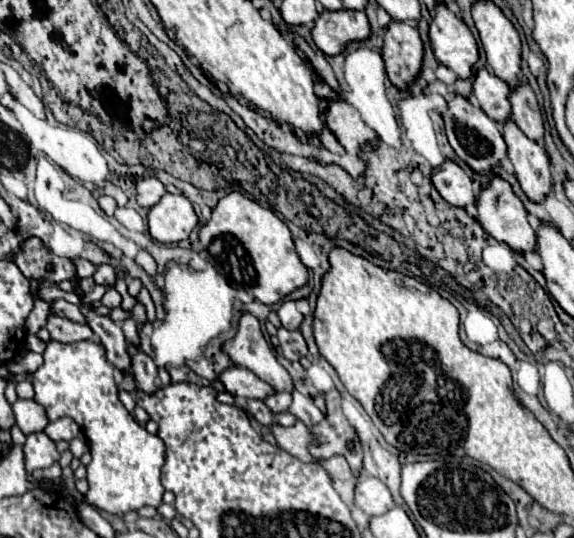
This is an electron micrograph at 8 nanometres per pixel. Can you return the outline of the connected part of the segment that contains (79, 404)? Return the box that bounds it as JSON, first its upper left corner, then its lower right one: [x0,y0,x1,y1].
[34,340,164,516]

